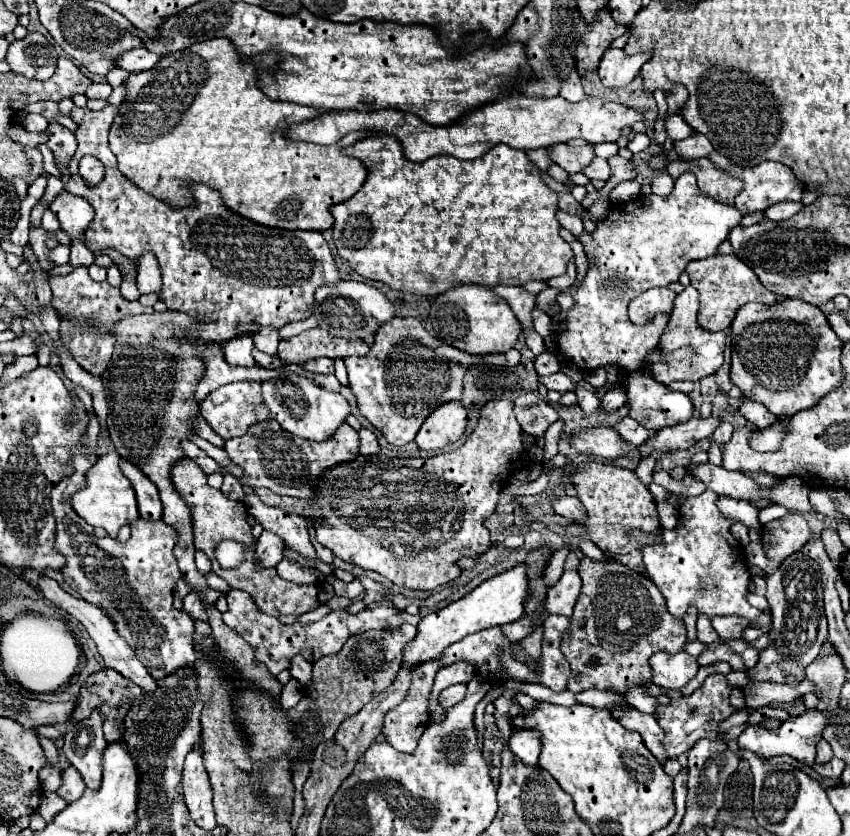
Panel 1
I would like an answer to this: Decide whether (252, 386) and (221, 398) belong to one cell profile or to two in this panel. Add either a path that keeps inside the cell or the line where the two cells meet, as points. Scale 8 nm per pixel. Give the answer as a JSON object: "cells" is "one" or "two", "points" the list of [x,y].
{"cells":"one","points":[[253,391],[242,386],[226,389]]}

